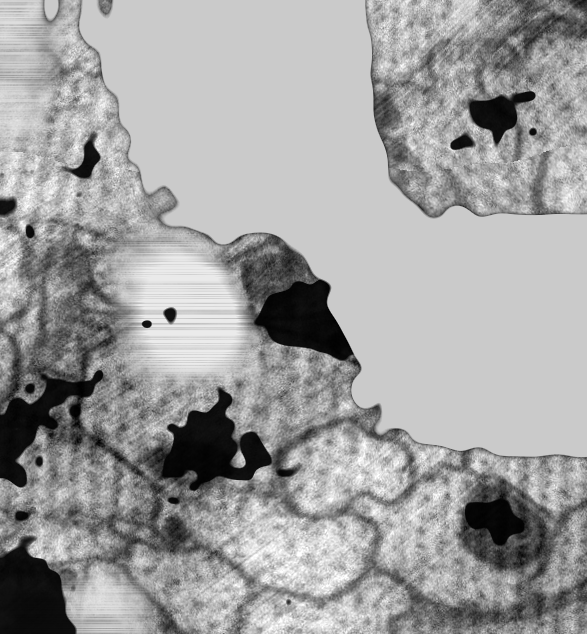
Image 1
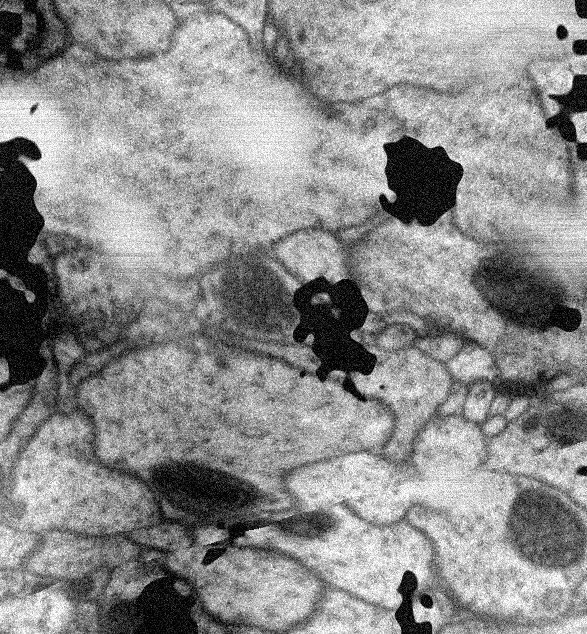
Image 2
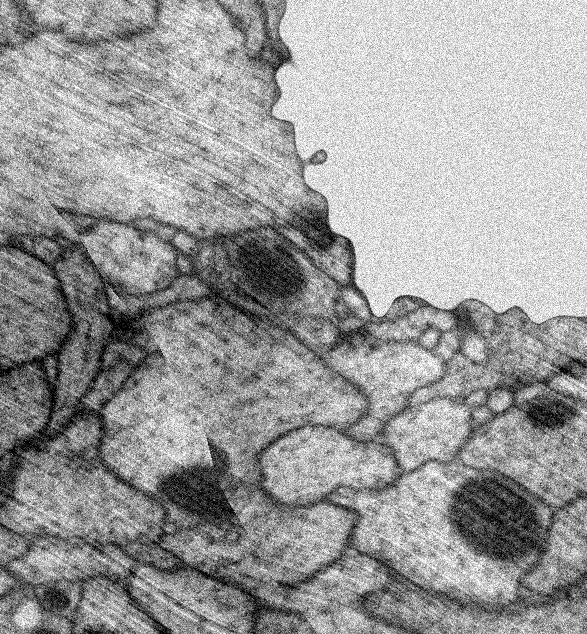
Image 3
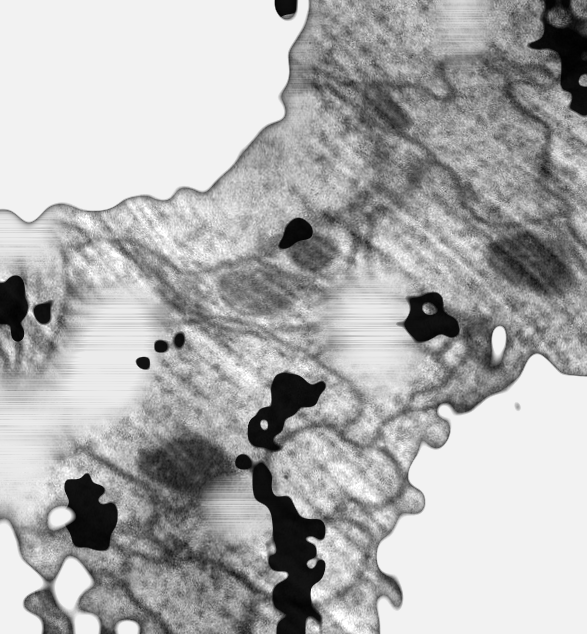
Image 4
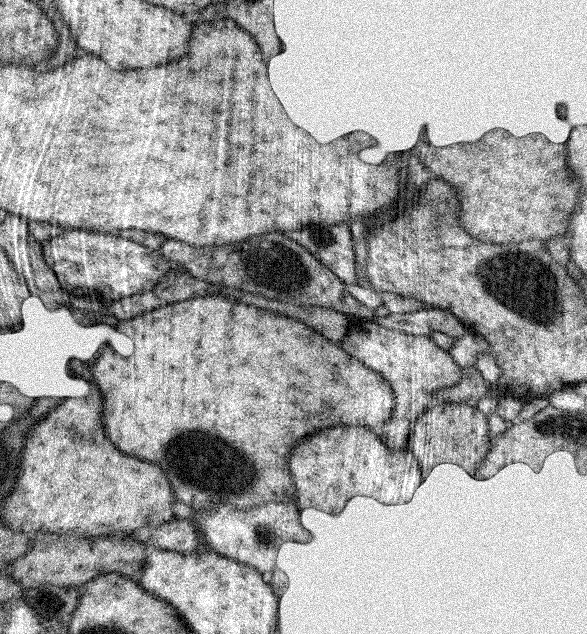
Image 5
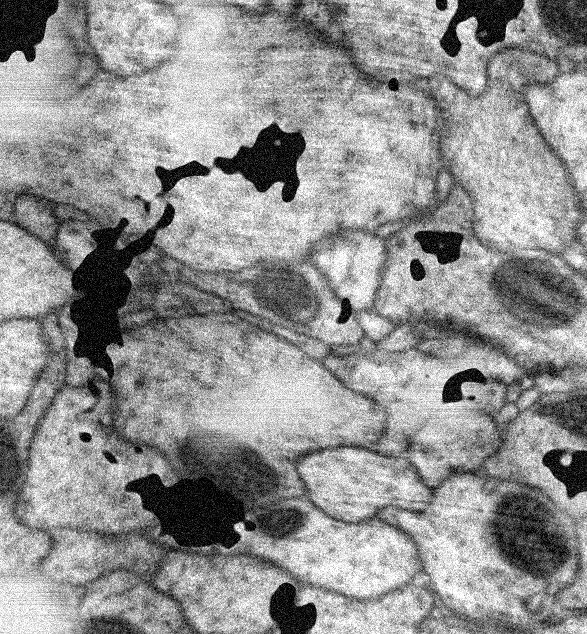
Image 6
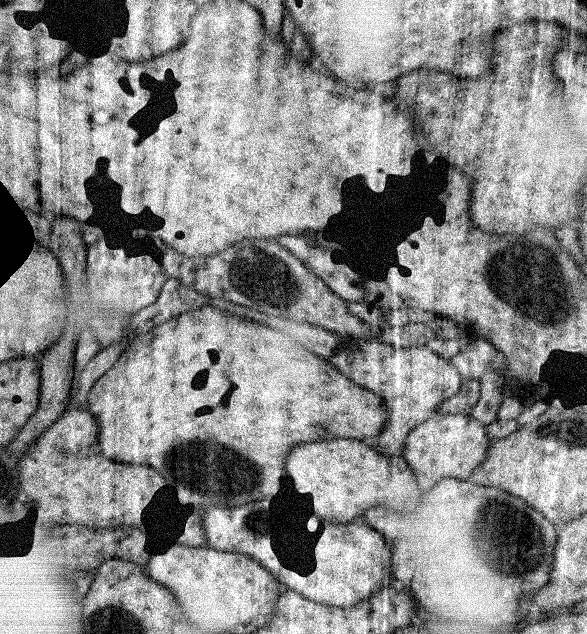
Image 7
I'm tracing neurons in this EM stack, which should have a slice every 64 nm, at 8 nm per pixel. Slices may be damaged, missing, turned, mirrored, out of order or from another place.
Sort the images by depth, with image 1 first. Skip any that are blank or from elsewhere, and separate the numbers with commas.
1, 4, 3, 5, 7, 2, 6

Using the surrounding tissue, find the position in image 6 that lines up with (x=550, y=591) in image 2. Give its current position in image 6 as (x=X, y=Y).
(x=526, y=596)

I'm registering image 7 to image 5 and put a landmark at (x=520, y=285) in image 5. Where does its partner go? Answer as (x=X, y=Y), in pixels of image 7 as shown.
(x=523, y=279)

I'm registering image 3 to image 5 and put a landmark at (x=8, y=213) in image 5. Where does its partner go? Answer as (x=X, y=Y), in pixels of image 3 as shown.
(x=64, y=237)

